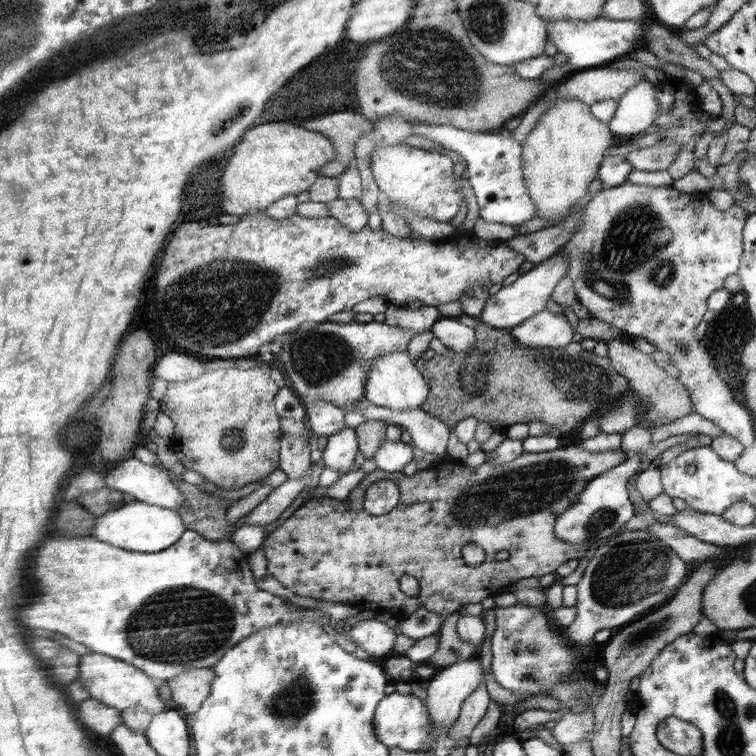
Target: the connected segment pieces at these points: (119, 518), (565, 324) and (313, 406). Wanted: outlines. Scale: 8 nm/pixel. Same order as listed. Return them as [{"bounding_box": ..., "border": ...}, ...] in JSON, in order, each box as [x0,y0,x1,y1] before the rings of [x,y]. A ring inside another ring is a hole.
[{"bounding_box":[91,501,185,553],"border":[[[142,501],[126,503],[116,510],[104,512],[98,516],[91,536],[106,544],[134,552],[155,553],[165,551],[184,534],[185,521],[180,513],[158,505],[146,504]]]},{"bounding_box":[510,310,574,348],"border":[[[543,310],[514,328],[510,334],[524,348],[562,348],[572,343],[574,328],[562,314]]]},{"bounding_box":[304,400,349,440],"border":[[[327,400],[304,402],[304,406],[309,418],[306,422],[312,434],[321,440],[349,428],[346,422],[346,410],[334,406]]]}]

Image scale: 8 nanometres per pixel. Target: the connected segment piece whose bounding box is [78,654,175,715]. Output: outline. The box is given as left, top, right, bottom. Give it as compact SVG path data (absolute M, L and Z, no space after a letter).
M88 654L88 656L80 658L78 668L79 681L88 691L91 699L117 708L119 711L143 706L150 714L156 715L175 707L175 704L171 701L164 702L160 698L158 688L154 686L144 670L138 669L132 664L126 664L126 661L116 660L102 654Z

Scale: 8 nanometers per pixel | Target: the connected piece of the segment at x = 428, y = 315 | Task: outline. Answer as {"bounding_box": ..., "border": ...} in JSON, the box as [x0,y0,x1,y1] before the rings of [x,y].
{"bounding_box":[384,304,442,334],"border":[[[388,304],[384,323],[398,325],[408,329],[411,333],[420,334],[431,330],[433,324],[442,317],[437,307],[422,305],[416,310],[409,309],[407,306],[396,306]]]}

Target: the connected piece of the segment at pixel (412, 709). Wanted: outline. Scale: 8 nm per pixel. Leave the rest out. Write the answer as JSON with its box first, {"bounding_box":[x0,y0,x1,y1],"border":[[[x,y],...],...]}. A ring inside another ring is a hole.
{"bounding_box":[373,690,433,753],"border":[[[395,690],[377,707],[373,725],[378,740],[389,749],[401,748],[406,752],[416,753],[429,742],[433,730],[433,720],[426,704],[412,694],[400,694]]]}

